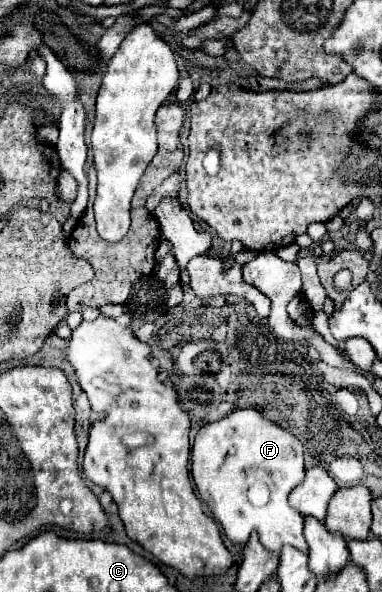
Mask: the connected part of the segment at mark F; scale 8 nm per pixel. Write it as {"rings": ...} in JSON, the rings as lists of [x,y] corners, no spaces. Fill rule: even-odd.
{"rings":[[[254,408],[234,410],[230,416],[216,420],[216,422],[208,422],[198,430],[190,460],[192,460],[190,474],[196,482],[200,500],[204,500],[212,516],[222,524],[224,534],[234,544],[246,544],[250,532],[256,530],[262,546],[268,548],[270,552],[280,554],[282,546],[286,544],[302,552],[308,552],[308,544],[302,534],[304,518],[298,512],[294,512],[294,508],[290,508],[288,504],[290,490],[296,484],[300,484],[304,478],[304,448],[302,448],[302,442],[294,434],[270,422],[262,412]]]}

